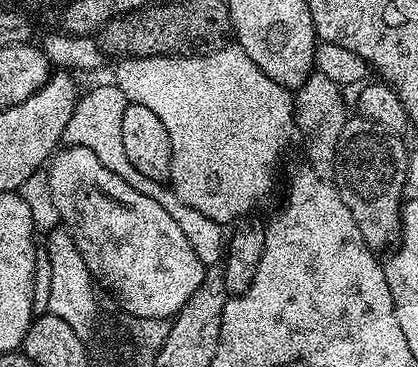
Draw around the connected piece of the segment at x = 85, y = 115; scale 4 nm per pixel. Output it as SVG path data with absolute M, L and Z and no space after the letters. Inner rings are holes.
M116 84L94 86L85 97L83 94L77 100L74 115L70 117L70 123L66 123L63 144L86 147L94 151L94 155L98 155L98 160L106 163L110 171L126 179L126 183L130 183L134 191L142 191L142 195L150 195L150 199L161 201L170 196L169 186L154 179L146 179L146 175L142 175L142 171L134 171L134 163L126 159L126 147L122 143L122 114L126 112L128 104L130 102L126 99L126 95L122 95Z

